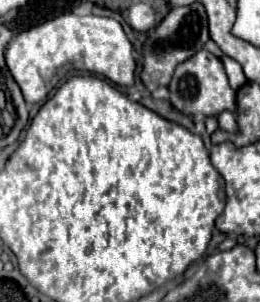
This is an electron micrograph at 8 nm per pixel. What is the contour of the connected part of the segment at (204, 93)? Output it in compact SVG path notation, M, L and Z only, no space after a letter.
M205 48L177 66L177 70L173 74L173 80L169 82L169 92L171 92L171 104L179 112L189 114L189 116L203 114L203 116L209 118L209 116L219 116L225 110L229 110L233 114L237 112L235 90L227 82L225 68L223 68L221 60L215 54L211 54L209 50L205 50Z

